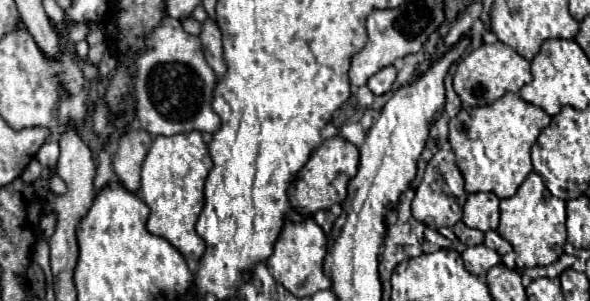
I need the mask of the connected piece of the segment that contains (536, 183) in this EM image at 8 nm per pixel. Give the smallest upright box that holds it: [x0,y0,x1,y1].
[497,173,567,269]

